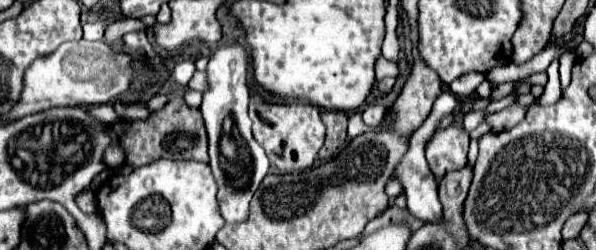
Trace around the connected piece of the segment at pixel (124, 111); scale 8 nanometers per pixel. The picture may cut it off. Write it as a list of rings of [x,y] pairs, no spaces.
[[[115,104],[115,110],[117,114],[123,118],[123,120],[143,120],[147,118],[151,112],[145,108],[145,104],[139,104],[139,106],[123,106],[123,104]]]

